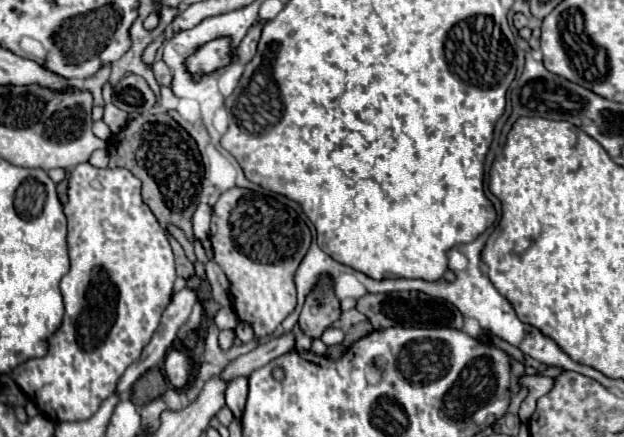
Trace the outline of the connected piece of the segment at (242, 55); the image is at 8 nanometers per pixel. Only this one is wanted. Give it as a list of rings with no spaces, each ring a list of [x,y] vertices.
[[[257,22],[255,26],[251,26],[251,30],[247,32],[247,36],[239,44],[239,48],[237,48],[237,62],[239,64],[247,64],[255,56],[259,34],[261,34],[261,26],[263,26],[263,22]]]

